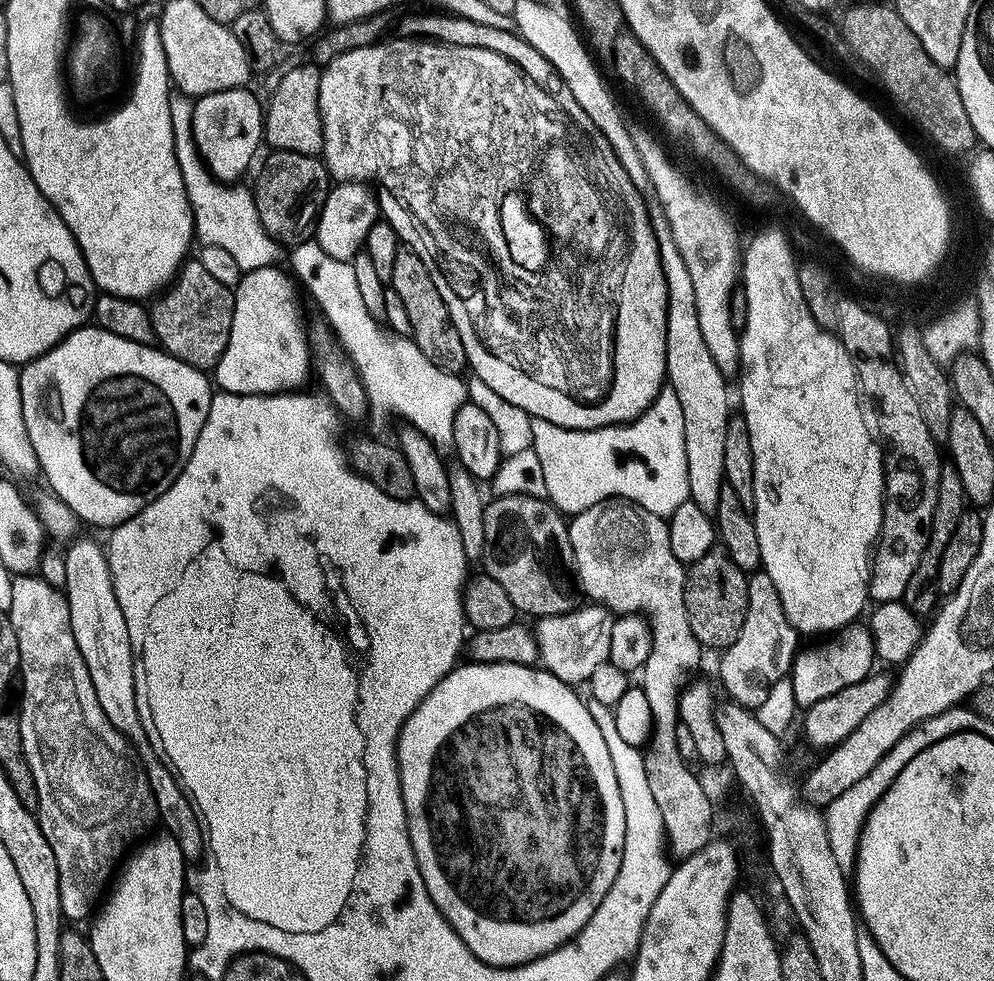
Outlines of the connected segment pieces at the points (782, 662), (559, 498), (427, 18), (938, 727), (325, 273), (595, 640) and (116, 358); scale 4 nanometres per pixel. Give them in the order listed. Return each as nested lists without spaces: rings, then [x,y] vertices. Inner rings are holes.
[[[762,570],[751,573],[748,576],[746,622],[742,622],[738,638],[734,638],[731,646],[719,653],[720,684],[728,695],[725,697],[731,703],[740,704],[744,708],[760,708],[762,702],[766,702],[766,694],[770,694],[770,686],[791,673],[792,659],[798,651],[796,639],[798,633],[786,618],[786,610],[778,598],[778,590],[774,590],[774,581],[770,574]]]
[[[670,386],[660,389],[656,401],[636,420],[628,424],[611,424],[594,430],[570,430],[539,421],[538,451],[545,474],[547,499],[564,514],[575,514],[604,500],[619,498],[650,510],[655,516],[670,517],[688,499],[688,463],[686,434],[682,422],[682,405]]]
[[[443,11],[416,12],[413,16],[399,17],[398,32],[404,38],[423,38],[437,44],[449,44],[450,46],[474,46],[494,50],[506,58],[510,58],[521,68],[533,84],[552,86],[557,83],[558,77],[555,66],[546,60],[545,55],[539,50],[534,50],[515,30],[498,30],[498,26],[482,26],[482,22],[470,22],[470,18],[462,18],[453,14],[445,14]]]
[[[971,707],[947,708],[942,714],[926,718],[924,723],[909,730],[864,778],[854,782],[854,786],[850,786],[842,794],[838,794],[838,798],[834,798],[834,802],[830,802],[822,812],[826,826],[826,838],[830,838],[830,850],[834,854],[834,862],[838,862],[838,866],[845,870],[851,869],[855,865],[856,848],[860,844],[860,832],[864,828],[864,819],[894,782],[894,778],[898,778],[898,774],[902,774],[906,762],[913,760],[922,750],[950,738],[954,734],[975,732],[977,728],[978,717]]]
[[[315,240],[295,245],[291,252],[293,273],[319,304],[335,334],[340,336],[338,343],[355,364],[368,392],[369,405],[376,407],[377,404],[388,412],[397,412],[437,448],[447,449],[452,442],[454,414],[458,414],[468,400],[467,383],[460,381],[459,375],[434,366],[412,339],[397,338],[385,331],[381,321],[362,302],[351,261],[331,258]]]
[[[595,602],[573,608],[565,615],[543,616],[534,626],[538,642],[539,663],[545,671],[573,686],[587,683],[598,666],[609,661],[610,637],[615,615]]]
[[[85,326],[71,332],[61,344],[42,354],[37,360],[23,365],[20,373],[20,397],[22,398],[22,418],[26,422],[26,430],[30,442],[34,446],[34,454],[40,463],[42,476],[48,479],[51,491],[76,515],[77,521],[97,524],[103,530],[111,530],[118,524],[125,524],[131,516],[136,516],[147,504],[153,504],[160,495],[178,478],[178,474],[186,466],[194,446],[198,442],[198,434],[212,409],[214,384],[208,380],[201,369],[190,366],[169,352],[152,344],[130,342],[126,338],[118,338],[118,334],[110,334],[95,326]]]

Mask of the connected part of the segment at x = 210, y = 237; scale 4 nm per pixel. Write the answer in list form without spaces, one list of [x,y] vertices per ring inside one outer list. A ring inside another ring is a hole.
[[[181,95],[178,100],[178,142],[174,146],[174,154],[178,158],[178,170],[182,170],[182,182],[186,186],[186,198],[190,202],[190,206],[192,207],[192,226],[194,229],[194,236],[197,241],[201,245],[209,244],[210,246],[218,246],[221,250],[226,250],[231,256],[234,257],[234,262],[238,262],[238,266],[240,267],[241,273],[249,272],[250,270],[254,270],[255,268],[262,268],[265,266],[272,266],[277,263],[276,260],[280,256],[280,252],[282,252],[281,245],[276,243],[276,240],[265,230],[262,226],[262,220],[258,218],[258,210],[256,209],[256,203],[254,202],[254,198],[252,197],[252,188],[246,186],[243,188],[243,183],[228,183],[223,180],[217,180],[215,176],[212,175],[211,172],[208,171],[208,168],[204,164],[204,160],[200,156],[200,151],[198,150],[198,146],[194,142],[194,130],[192,129],[192,119],[194,118],[194,100],[191,96]]]

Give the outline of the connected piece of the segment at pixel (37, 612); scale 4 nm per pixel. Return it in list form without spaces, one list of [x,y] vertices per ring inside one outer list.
[[[38,574],[13,575],[12,585],[12,605],[6,615],[18,638],[20,651],[18,676],[24,679],[24,704],[28,707],[28,720],[26,716],[22,727],[30,753],[27,757],[30,774],[34,774],[38,794],[35,811],[42,834],[46,842],[50,842],[50,850],[54,850],[54,858],[58,862],[60,901],[65,921],[84,920],[97,911],[129,849],[143,841],[153,831],[152,827],[157,827],[155,798],[125,736],[110,726],[110,718],[106,718],[106,714],[102,714],[102,706],[98,706],[98,694],[94,694],[90,670],[86,670],[86,662],[82,662],[82,654],[74,642],[70,610],[63,591],[50,586]]]

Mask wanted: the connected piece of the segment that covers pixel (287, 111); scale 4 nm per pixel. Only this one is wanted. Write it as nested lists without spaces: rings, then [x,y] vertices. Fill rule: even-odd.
[[[311,62],[300,64],[297,68],[292,68],[280,81],[276,84],[276,89],[272,92],[272,97],[269,98],[268,104],[266,100],[266,111],[264,113],[264,139],[265,145],[269,144],[269,149],[277,152],[297,152],[298,154],[306,154],[307,156],[320,156],[324,150],[324,135],[322,134],[322,122],[320,121],[320,73],[321,69]]]

